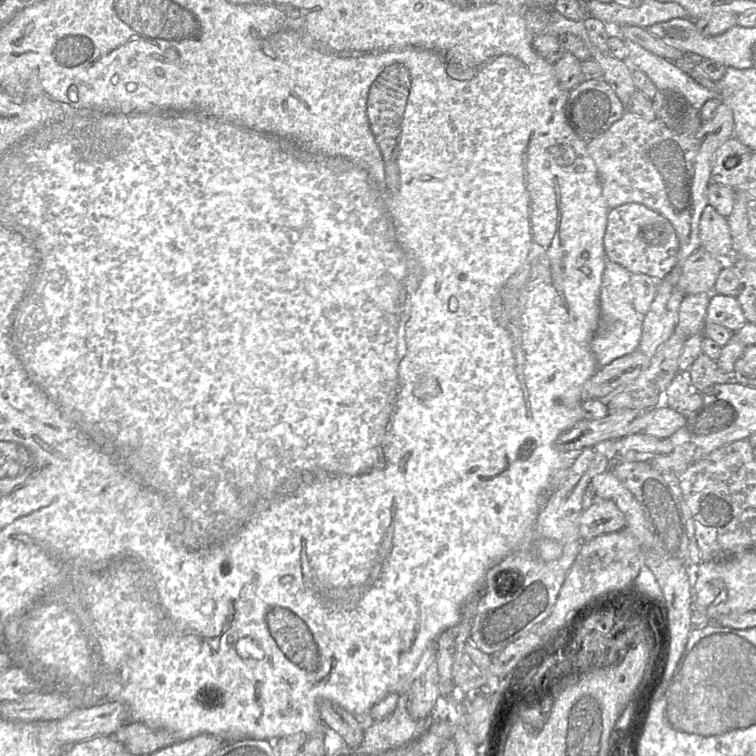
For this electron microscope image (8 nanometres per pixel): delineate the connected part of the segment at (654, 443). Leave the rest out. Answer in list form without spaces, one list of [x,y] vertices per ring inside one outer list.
[[[638,432],[618,440],[617,459],[629,462],[649,461],[656,456],[669,454],[672,450],[670,439],[660,439]]]

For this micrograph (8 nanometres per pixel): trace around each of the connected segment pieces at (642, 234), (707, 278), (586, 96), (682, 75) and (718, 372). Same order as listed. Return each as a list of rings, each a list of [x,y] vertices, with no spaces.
[[[639,203],[610,209],[603,244],[607,258],[631,274],[641,273],[662,280],[678,261],[679,240],[670,221]]]
[[[700,247],[683,263],[676,286],[686,296],[712,293],[717,277],[724,265],[725,259],[720,259]]]
[[[602,78],[584,80],[569,91],[565,104],[569,125],[586,142],[602,135],[625,111],[626,107]]]
[[[624,40],[628,49],[625,61],[631,69],[643,71],[658,90],[680,92],[697,110],[712,98],[719,97],[714,92],[697,83],[691,76],[679,69],[674,62],[661,58],[639,44]]]
[[[703,352],[687,371],[690,373],[694,390],[698,392],[705,391],[716,384],[734,381],[733,374],[725,373],[716,361]]]

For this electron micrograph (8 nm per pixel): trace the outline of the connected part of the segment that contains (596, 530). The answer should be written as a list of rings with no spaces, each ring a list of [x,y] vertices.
[[[590,484],[583,496],[579,535],[582,542],[624,529],[625,516],[617,505],[592,494]]]

